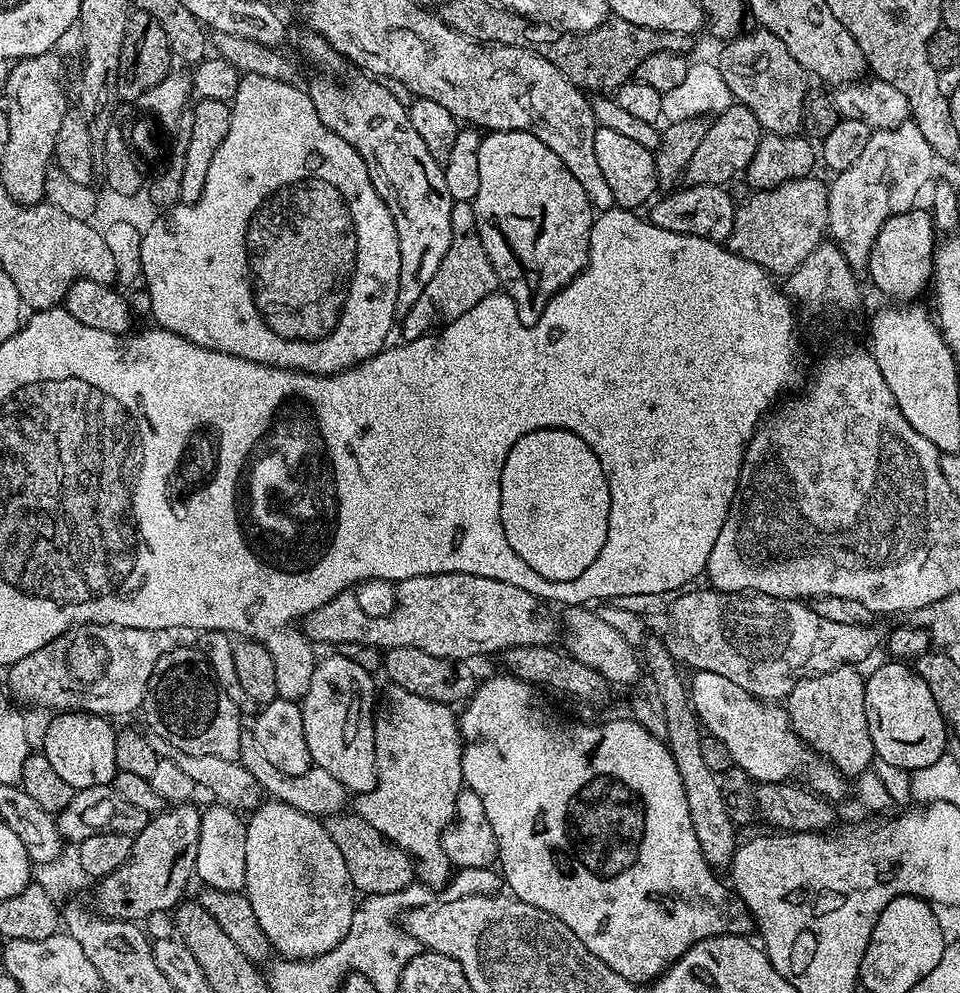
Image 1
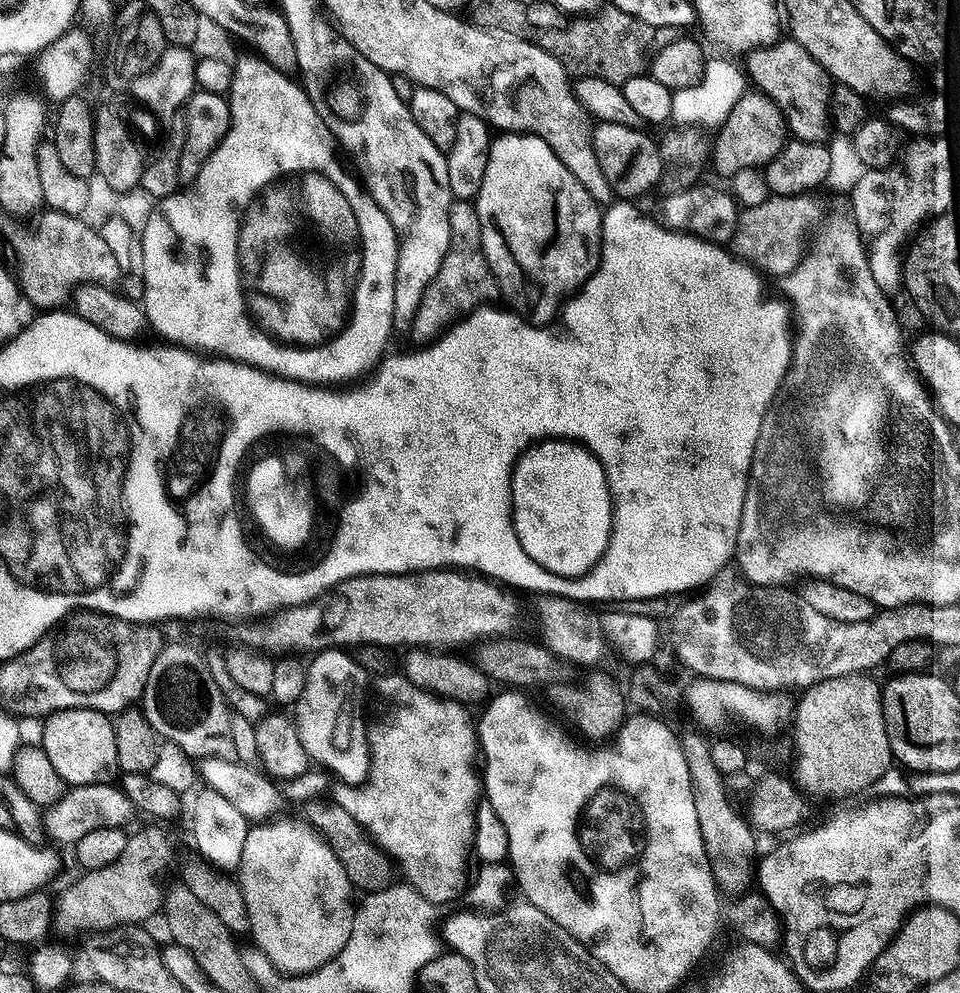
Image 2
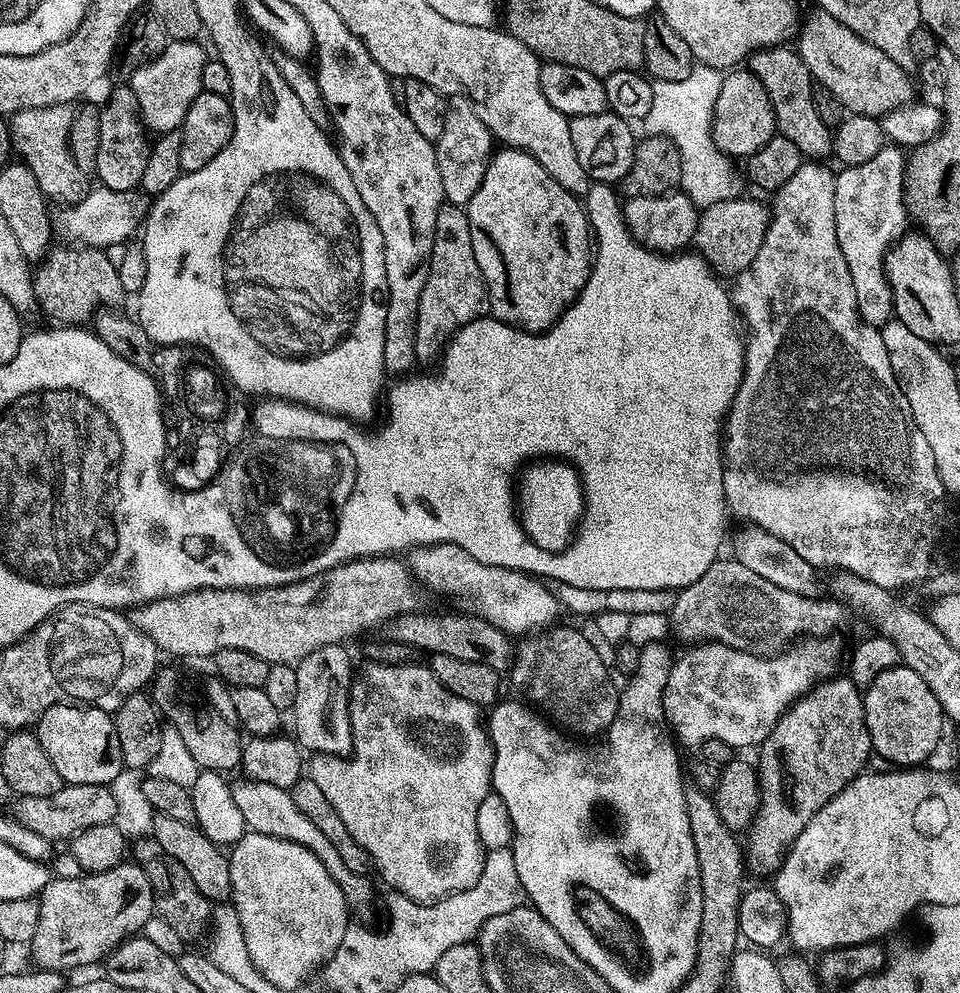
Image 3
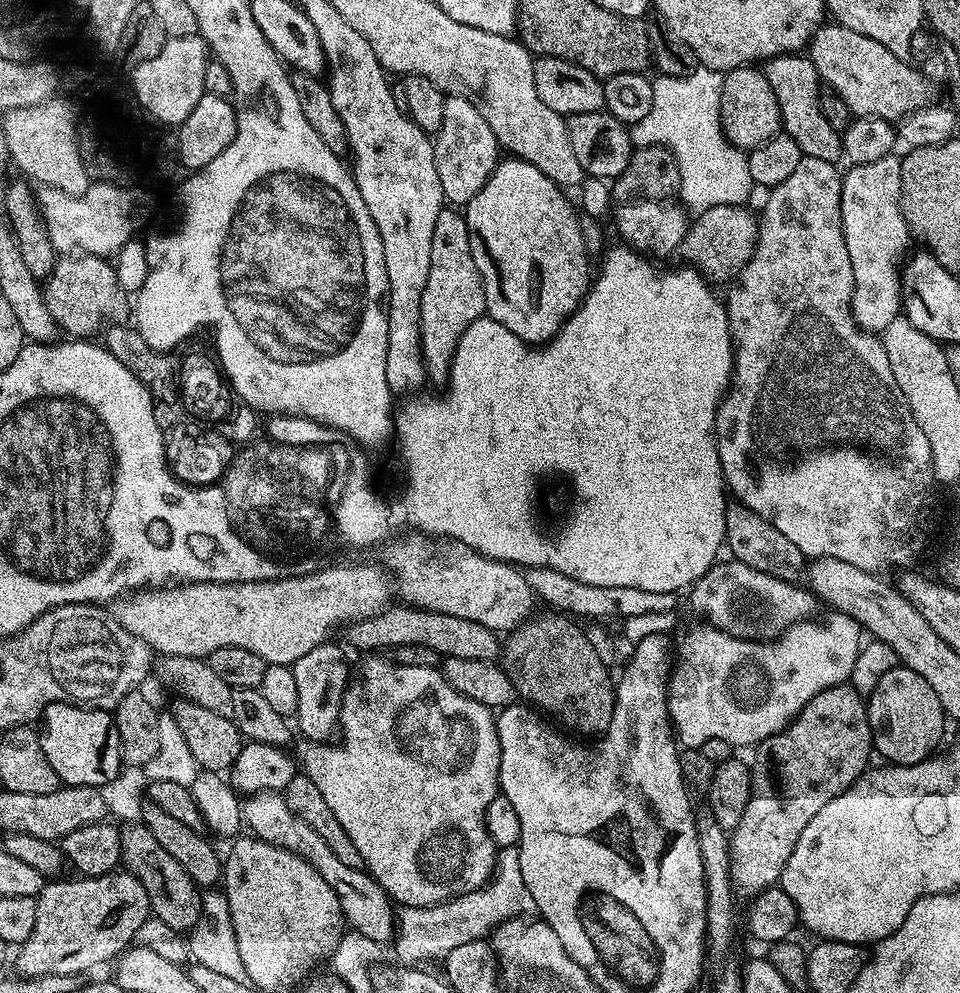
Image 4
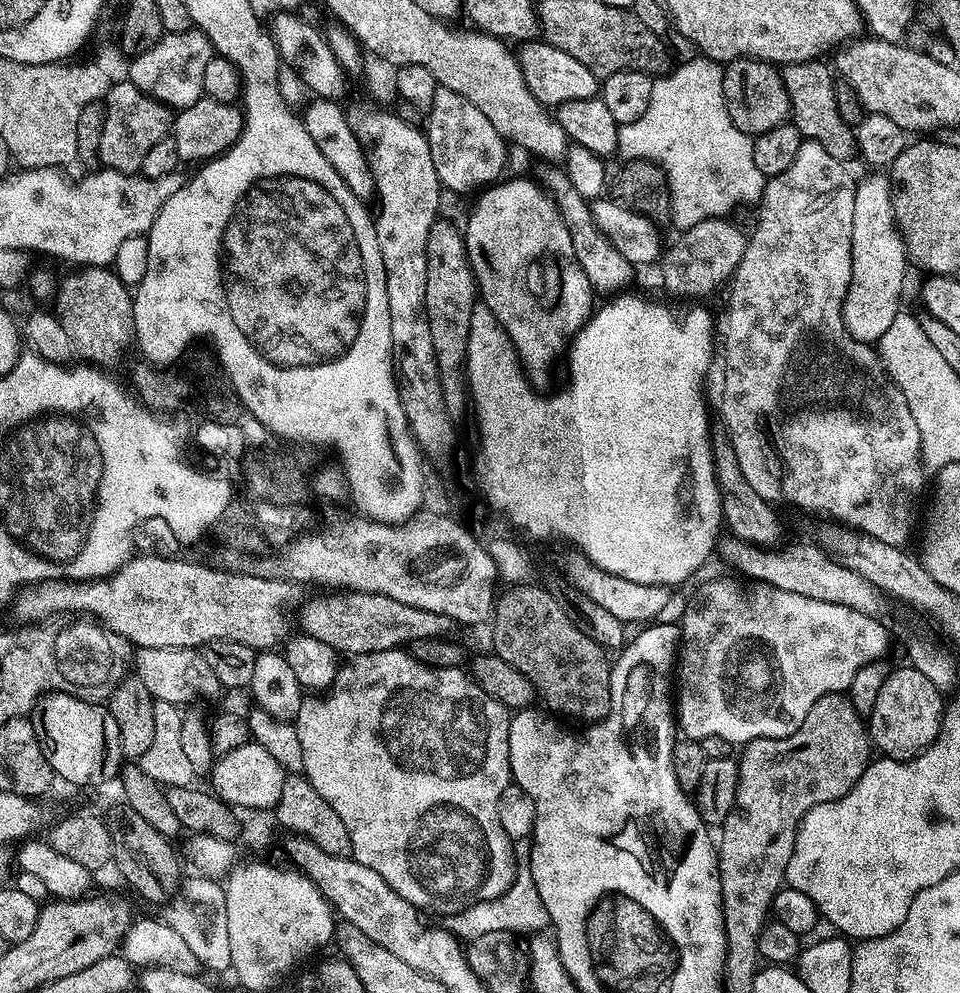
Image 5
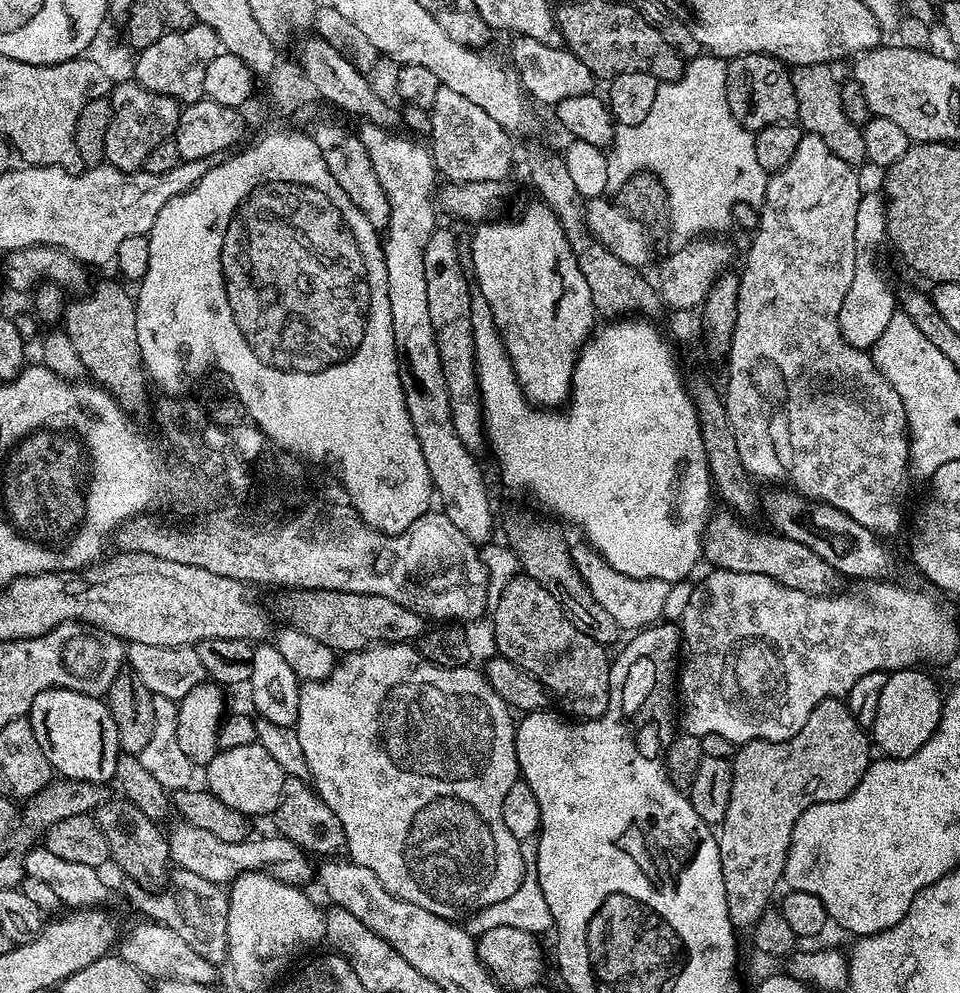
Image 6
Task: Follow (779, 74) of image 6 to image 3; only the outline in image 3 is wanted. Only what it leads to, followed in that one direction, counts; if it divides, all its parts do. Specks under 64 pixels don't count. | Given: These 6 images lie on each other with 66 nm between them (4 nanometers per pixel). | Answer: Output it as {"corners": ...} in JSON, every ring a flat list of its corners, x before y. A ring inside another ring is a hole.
{"corners":[[729,71,723,77,718,102,712,111,712,140,716,149,729,158,747,158,762,150,774,135,777,135,774,110,762,82,750,71]]}

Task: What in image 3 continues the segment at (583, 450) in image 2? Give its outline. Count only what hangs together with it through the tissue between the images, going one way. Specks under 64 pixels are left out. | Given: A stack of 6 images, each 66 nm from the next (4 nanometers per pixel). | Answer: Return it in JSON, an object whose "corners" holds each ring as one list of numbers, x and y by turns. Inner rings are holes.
{"corners":[[532,452,530,461,519,473,514,488,520,529,524,539,538,546,538,550,559,554,576,539,586,516,586,505,592,501,592,496,584,496,584,476,578,470,578,462,574,462,574,458,565,452]]}

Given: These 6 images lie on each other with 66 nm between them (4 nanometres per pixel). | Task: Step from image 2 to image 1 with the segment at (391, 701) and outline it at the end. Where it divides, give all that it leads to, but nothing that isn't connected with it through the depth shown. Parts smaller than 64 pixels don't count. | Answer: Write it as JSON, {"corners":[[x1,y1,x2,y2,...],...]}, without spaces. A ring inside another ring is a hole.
{"corners":[[392,684,383,689,374,708,374,754,376,755,376,784,369,792,357,795,355,811,378,834,412,857,415,875,424,884,440,888,454,872,453,861,448,859,442,839,446,826,456,815,456,799,465,787,462,757,464,741,457,713,449,705,422,698,402,686]]}

